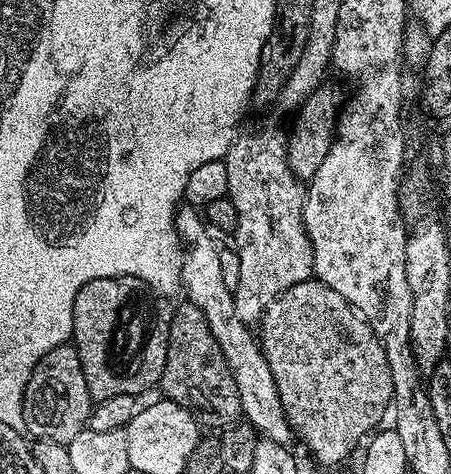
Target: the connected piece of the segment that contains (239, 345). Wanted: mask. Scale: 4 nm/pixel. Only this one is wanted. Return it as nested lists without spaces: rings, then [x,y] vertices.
[[[182,205],[177,208],[176,232],[191,247],[185,250],[185,263],[180,271],[183,292],[188,293],[187,302],[202,309],[202,317],[206,317],[206,325],[210,325],[210,333],[214,333],[214,341],[218,341],[222,357],[226,357],[234,385],[238,385],[238,401],[242,401],[243,418],[258,436],[285,445],[291,444],[294,432],[284,416],[282,397],[278,397],[278,385],[274,385],[274,373],[270,373],[270,365],[266,365],[266,357],[253,330],[238,317],[238,309],[234,309],[233,290],[227,287],[222,276],[220,246],[211,237],[212,233],[195,206]]]

